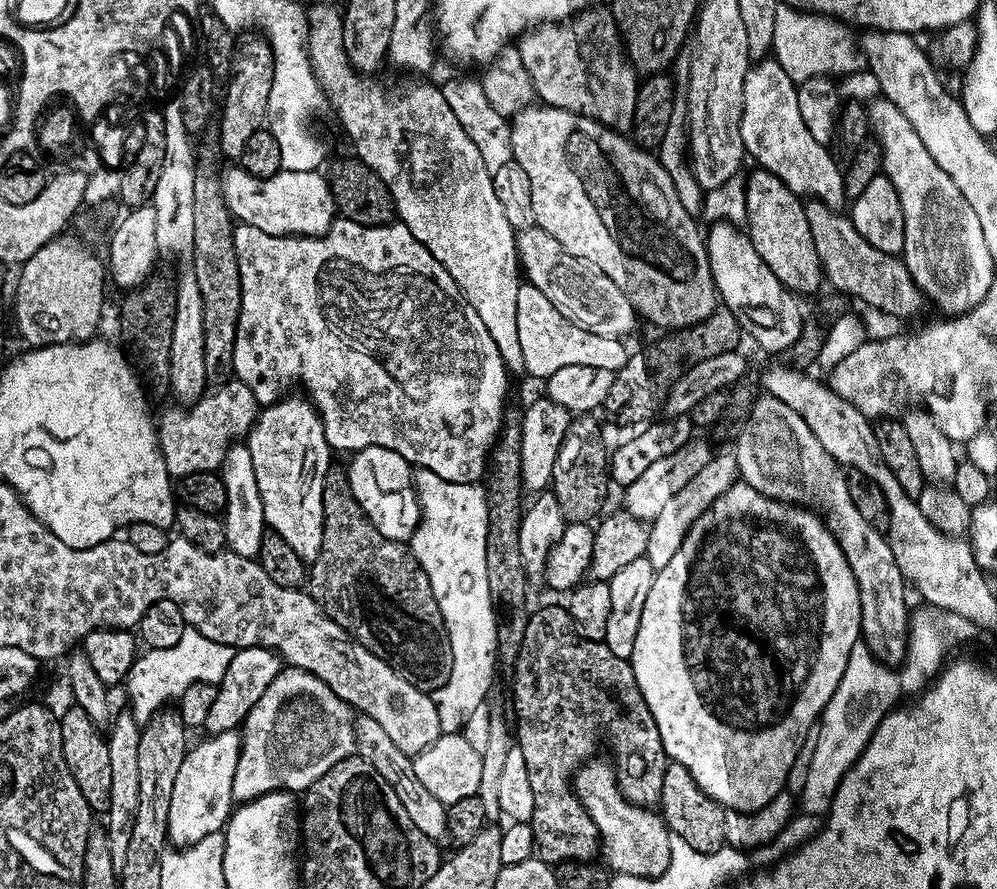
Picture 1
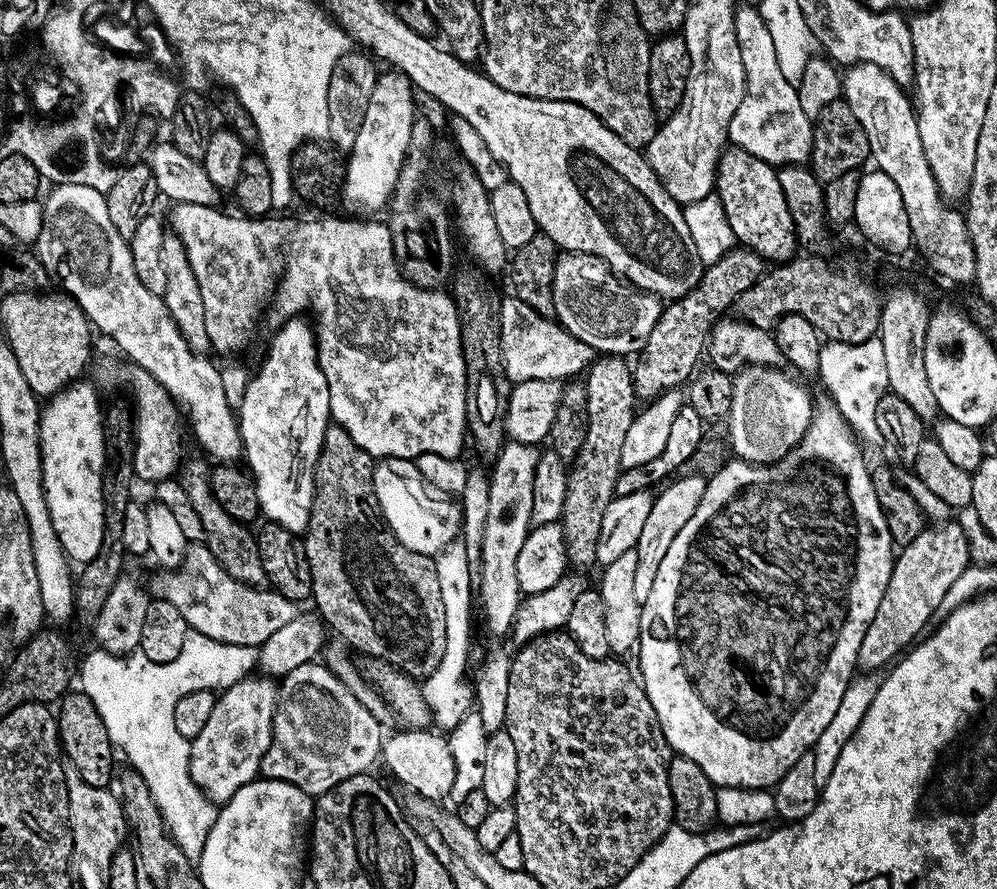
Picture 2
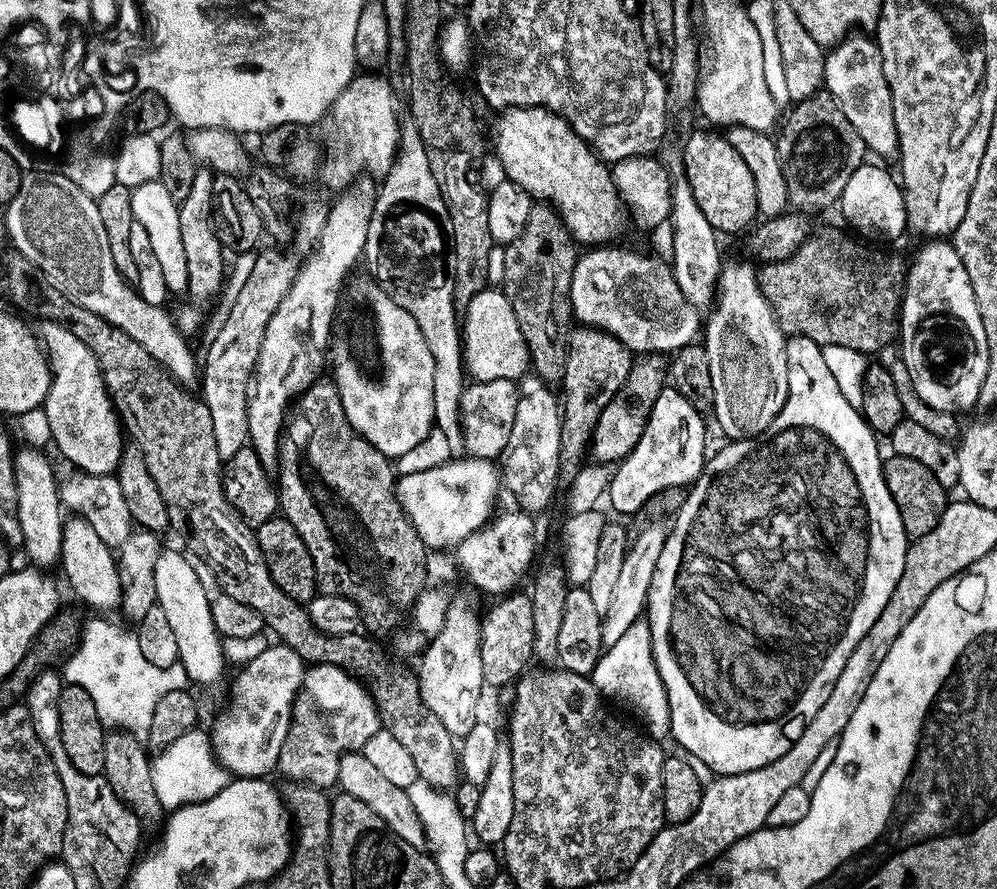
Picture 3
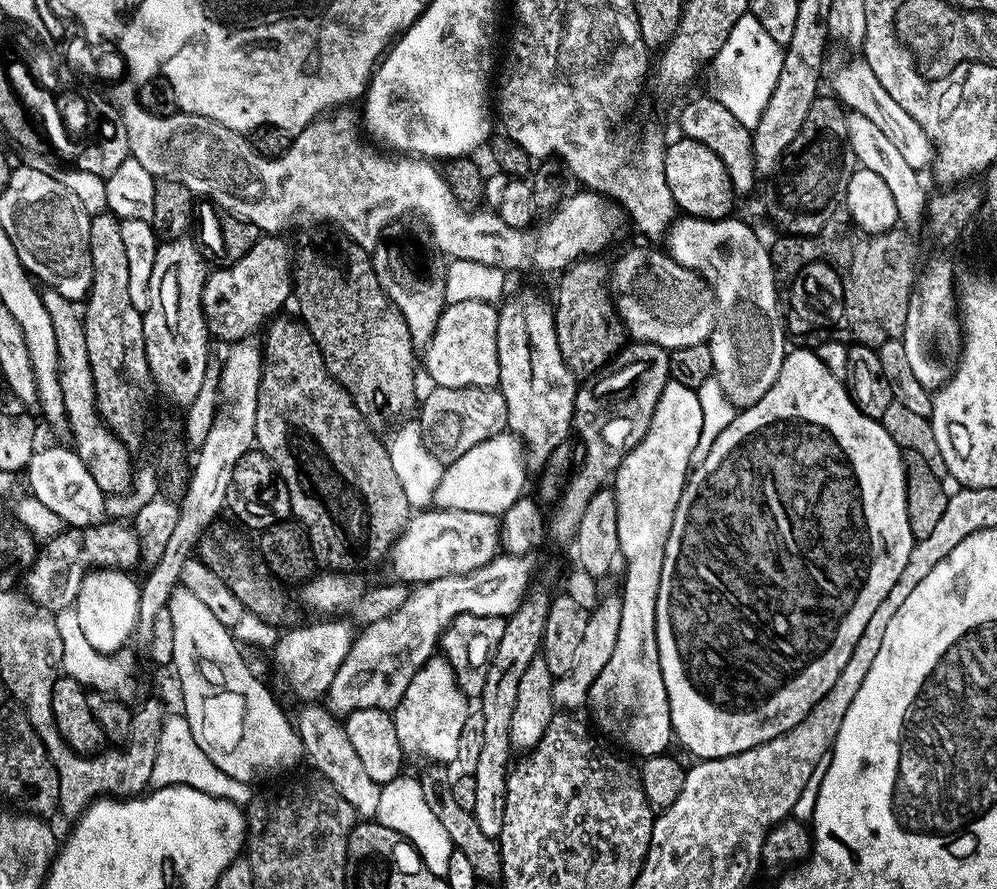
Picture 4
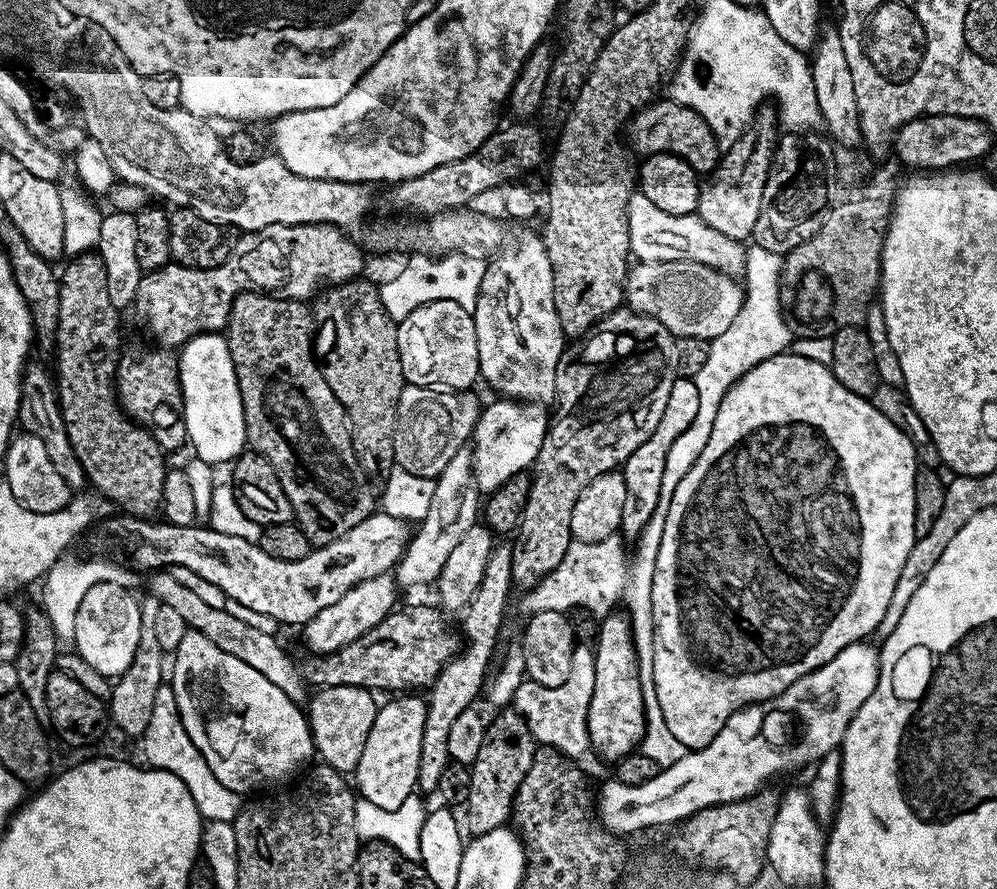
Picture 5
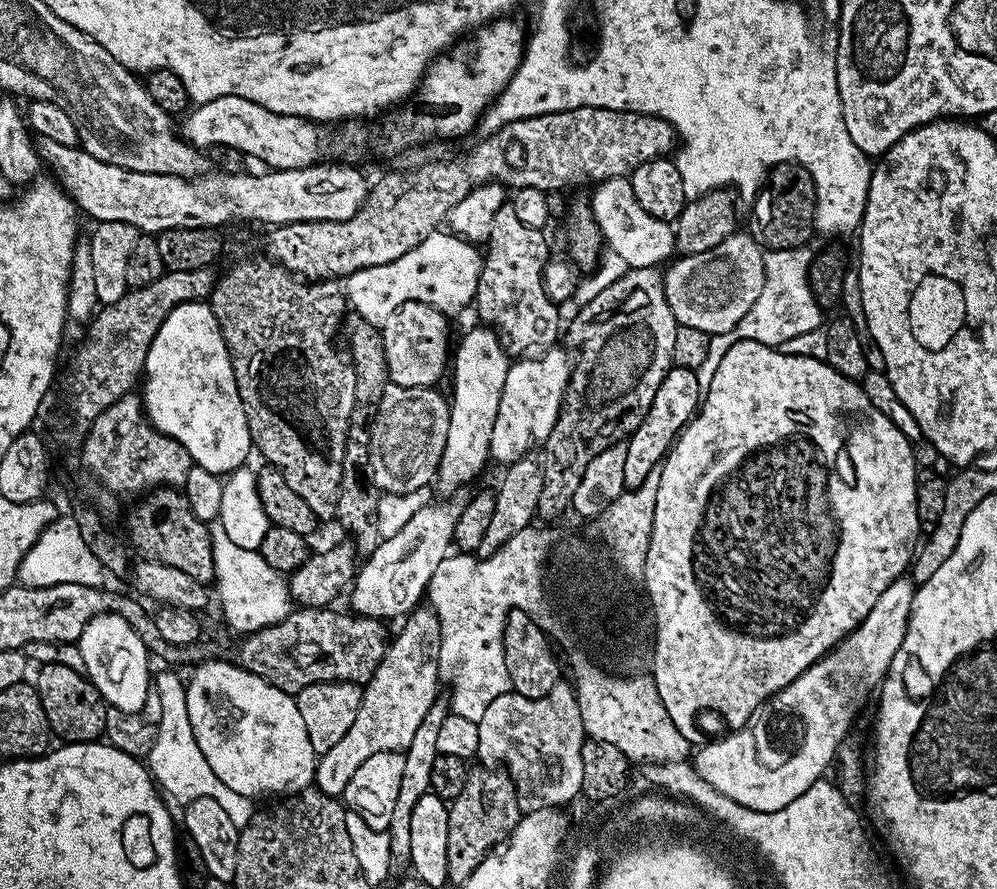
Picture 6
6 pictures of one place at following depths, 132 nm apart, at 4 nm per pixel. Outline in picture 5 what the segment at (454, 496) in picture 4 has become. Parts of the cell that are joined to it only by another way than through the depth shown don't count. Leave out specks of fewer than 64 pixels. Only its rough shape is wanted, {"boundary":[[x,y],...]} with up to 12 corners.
{"boundary":[[511,398],[481,411],[481,493],[535,465],[550,420]]}

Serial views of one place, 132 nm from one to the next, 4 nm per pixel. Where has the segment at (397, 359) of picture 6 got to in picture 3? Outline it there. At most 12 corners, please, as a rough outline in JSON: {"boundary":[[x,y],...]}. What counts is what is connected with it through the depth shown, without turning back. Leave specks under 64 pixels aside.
{"boundary":[[502,291],[463,309],[462,355],[476,382],[519,381],[527,344]]}

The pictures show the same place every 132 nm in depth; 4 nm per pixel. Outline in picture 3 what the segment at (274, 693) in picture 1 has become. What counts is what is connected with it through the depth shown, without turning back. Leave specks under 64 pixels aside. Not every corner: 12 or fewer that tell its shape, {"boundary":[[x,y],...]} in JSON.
{"boundary":[[311,665],[279,775],[331,789],[381,728],[372,693]]}

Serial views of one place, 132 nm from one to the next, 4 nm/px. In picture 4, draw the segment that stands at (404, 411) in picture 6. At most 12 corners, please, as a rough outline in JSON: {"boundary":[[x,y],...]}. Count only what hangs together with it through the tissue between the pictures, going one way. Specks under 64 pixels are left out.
{"boundary":[[499,387],[438,388],[418,427],[441,462],[505,431]]}

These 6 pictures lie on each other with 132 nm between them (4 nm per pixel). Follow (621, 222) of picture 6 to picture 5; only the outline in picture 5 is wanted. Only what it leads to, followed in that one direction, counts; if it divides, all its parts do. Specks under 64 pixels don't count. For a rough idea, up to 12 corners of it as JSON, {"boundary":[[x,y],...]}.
{"boundary":[[633,191],[628,247],[637,261],[707,263],[725,240],[699,215],[658,210]]}

